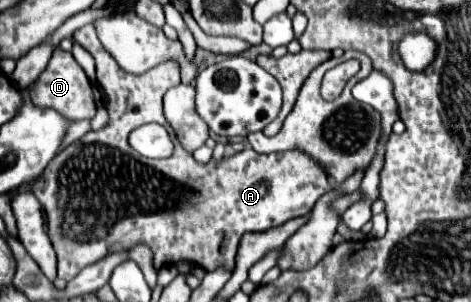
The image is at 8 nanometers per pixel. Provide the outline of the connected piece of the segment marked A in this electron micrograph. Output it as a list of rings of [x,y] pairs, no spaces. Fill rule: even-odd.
[[[87,24],[73,34],[73,40],[83,46],[95,58],[96,80],[105,94],[109,124],[97,132],[87,132],[81,140],[67,146],[59,152],[47,170],[35,182],[35,196],[43,204],[47,214],[49,238],[57,252],[57,276],[63,280],[75,278],[85,266],[101,260],[105,254],[127,248],[129,244],[147,244],[155,254],[155,268],[163,264],[173,264],[179,260],[189,260],[205,270],[225,268],[231,272],[235,268],[235,254],[243,234],[247,232],[265,232],[275,226],[285,224],[291,218],[303,216],[313,210],[315,202],[331,188],[327,182],[325,170],[309,160],[301,150],[277,152],[277,154],[257,154],[247,148],[235,156],[225,156],[219,162],[209,160],[207,164],[197,162],[173,134],[175,154],[165,160],[151,160],[137,154],[129,144],[127,136],[131,130],[139,128],[141,122],[159,122],[161,126],[171,128],[163,116],[163,94],[179,84],[179,64],[165,60],[159,66],[143,72],[129,74],[121,70],[115,58],[103,48],[97,38],[95,24]]]

